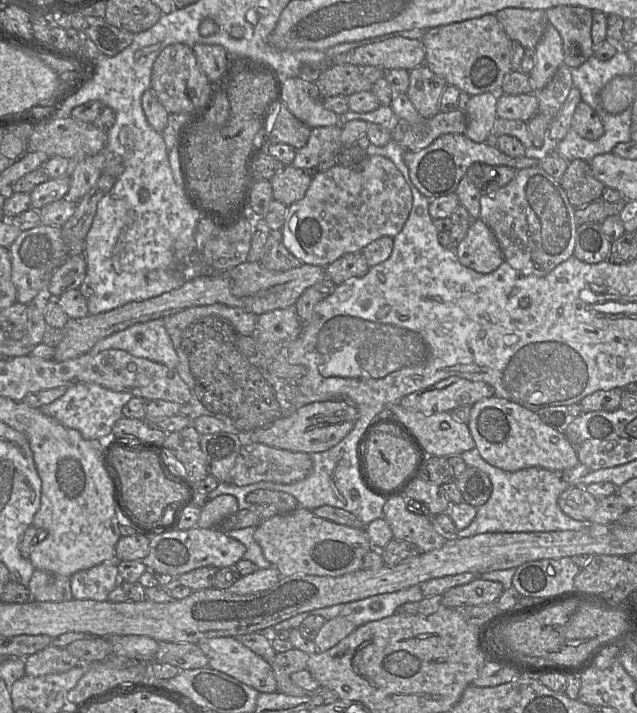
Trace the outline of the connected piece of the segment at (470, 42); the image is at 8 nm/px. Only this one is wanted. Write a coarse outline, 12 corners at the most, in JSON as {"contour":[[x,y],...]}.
{"contour":[[494,14],[427,29],[425,64],[501,94],[513,42]]}

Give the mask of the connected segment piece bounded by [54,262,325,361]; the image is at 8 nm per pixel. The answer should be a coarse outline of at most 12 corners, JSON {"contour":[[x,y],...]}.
{"contour":[[260,262],[196,275],[181,287],[69,319],[56,361],[128,327],[212,304],[257,316],[294,306],[325,278]]}

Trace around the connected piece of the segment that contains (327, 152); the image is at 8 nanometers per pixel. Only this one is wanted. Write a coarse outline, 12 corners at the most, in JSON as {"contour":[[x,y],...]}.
{"contour":[[341,126],[311,128],[292,166],[312,170],[341,148]]}

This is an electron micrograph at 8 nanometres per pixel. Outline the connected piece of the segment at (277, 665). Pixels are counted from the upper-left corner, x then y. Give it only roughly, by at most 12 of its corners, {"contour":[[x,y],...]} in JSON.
{"contour":[[295,648],[276,653],[270,666],[278,692],[308,694],[291,675],[307,669],[309,654]]}

